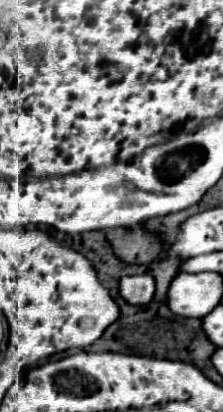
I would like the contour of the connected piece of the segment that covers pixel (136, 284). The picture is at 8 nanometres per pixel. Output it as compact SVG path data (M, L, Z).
M134 275L120 279L120 295L130 305L148 305L154 299L156 283L152 275Z

